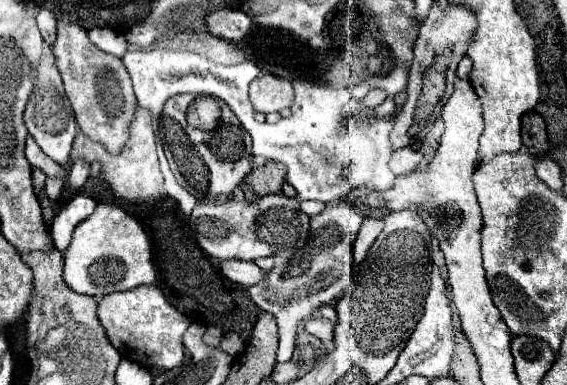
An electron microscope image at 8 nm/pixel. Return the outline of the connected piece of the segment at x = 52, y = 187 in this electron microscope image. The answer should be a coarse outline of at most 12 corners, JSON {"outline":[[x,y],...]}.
{"outline":[[62,179],[46,181],[46,195],[58,201],[63,187]]}

